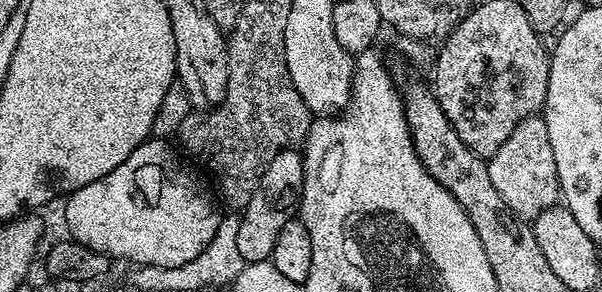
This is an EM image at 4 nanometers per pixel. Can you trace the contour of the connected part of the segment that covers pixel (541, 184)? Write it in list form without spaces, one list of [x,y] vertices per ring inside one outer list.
[[[545,116],[526,117],[520,123],[516,123],[512,135],[508,135],[508,139],[500,143],[497,151],[490,154],[486,166],[492,184],[496,186],[496,191],[500,191],[500,199],[504,199],[504,203],[514,212],[514,216],[523,222],[533,222],[542,210],[555,208],[559,204],[560,190],[556,175],[556,158],[552,156],[552,142],[548,139]]]

